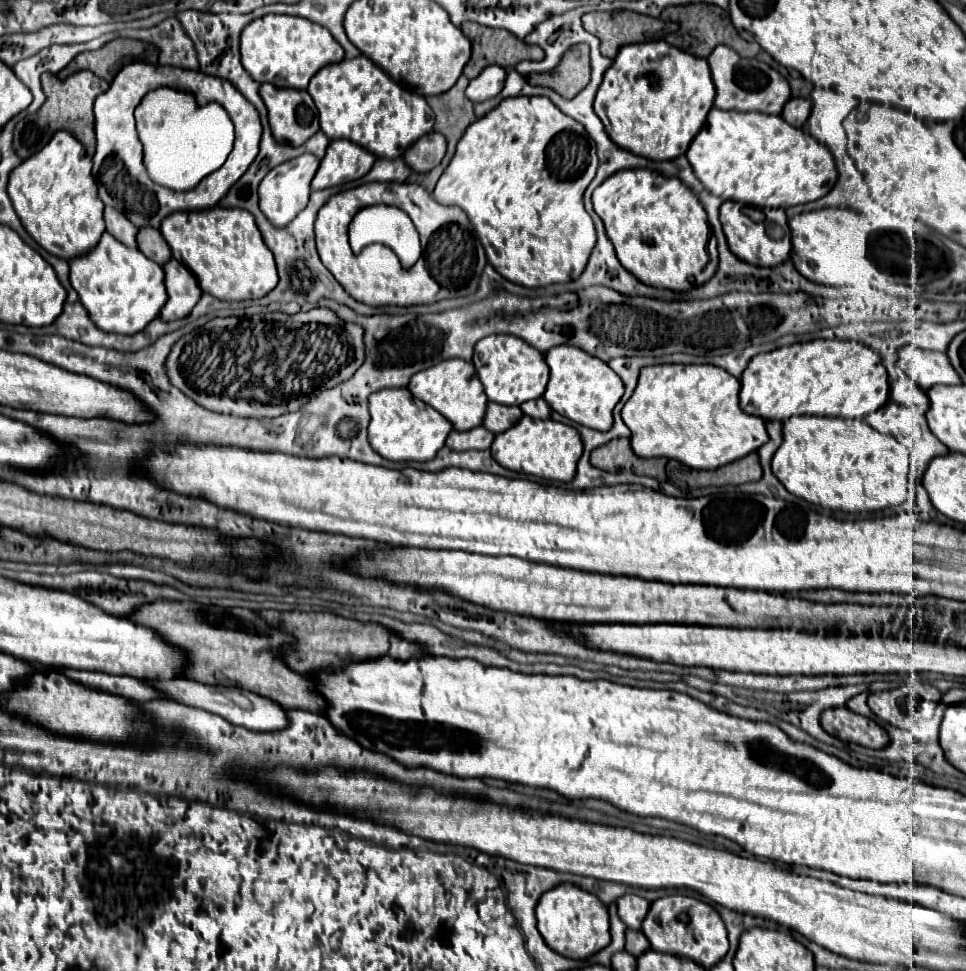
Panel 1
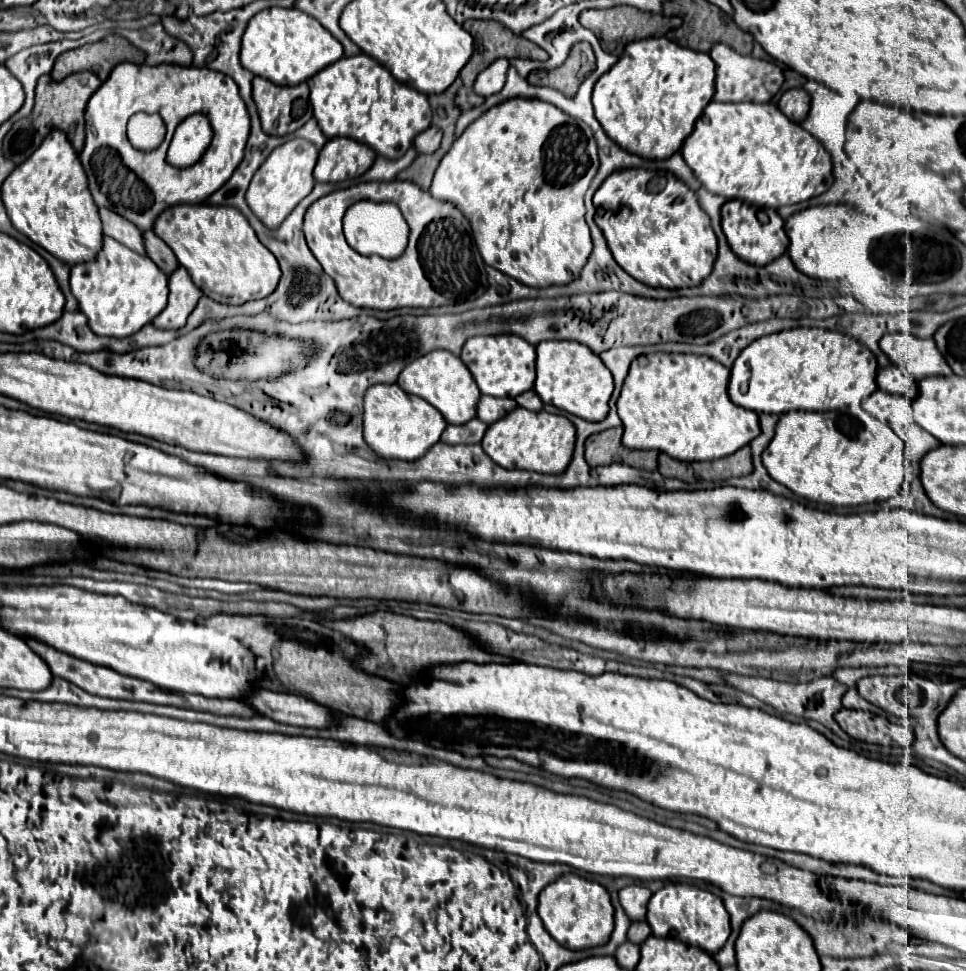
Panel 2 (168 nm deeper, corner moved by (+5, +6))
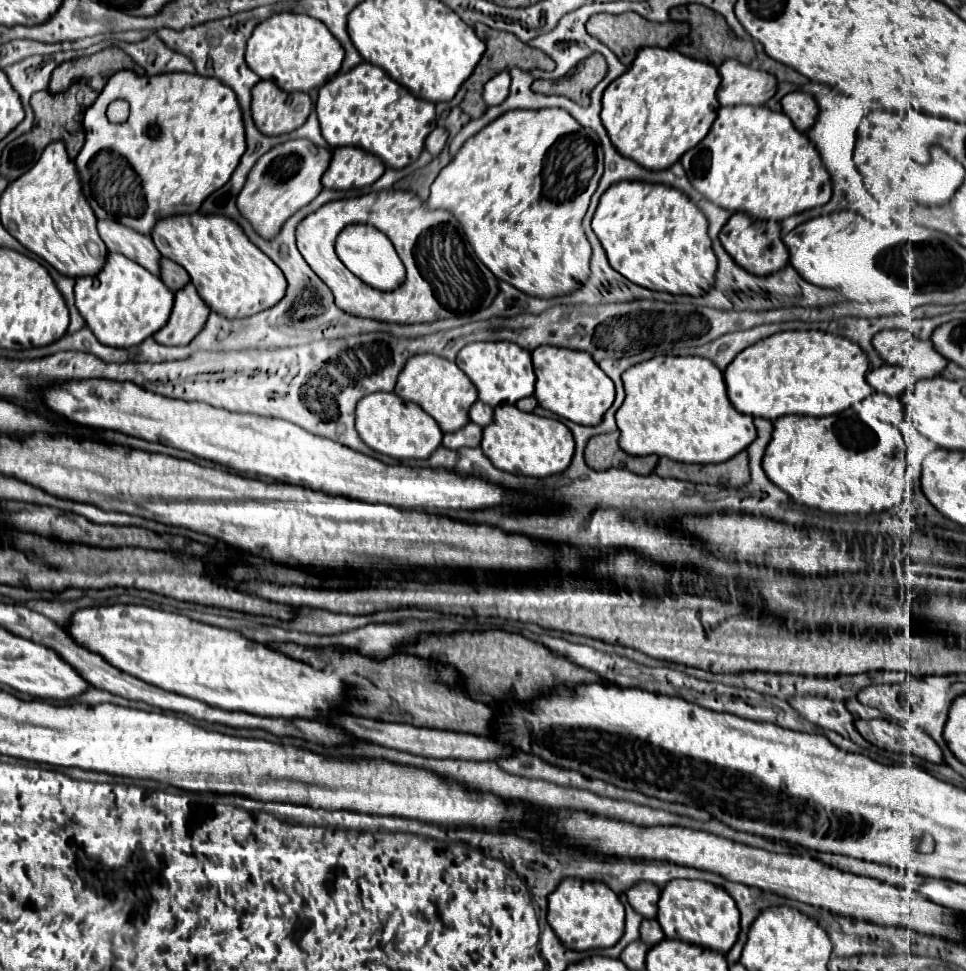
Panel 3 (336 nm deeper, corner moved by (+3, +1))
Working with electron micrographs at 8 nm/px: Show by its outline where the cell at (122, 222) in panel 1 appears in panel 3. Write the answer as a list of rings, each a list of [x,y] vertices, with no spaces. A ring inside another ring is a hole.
[[[98,220],[98,232],[104,240],[108,252],[120,252],[130,260],[138,262],[152,274],[158,274],[160,266],[160,252],[154,246],[150,236],[144,236],[120,222],[114,220]]]

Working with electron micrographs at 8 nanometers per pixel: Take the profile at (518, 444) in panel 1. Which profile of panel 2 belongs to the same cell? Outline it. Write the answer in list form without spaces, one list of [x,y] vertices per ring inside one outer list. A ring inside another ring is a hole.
[[[516,407],[504,419],[492,423],[486,429],[484,439],[482,439],[480,445],[482,445],[484,453],[504,469],[526,469],[526,471],[536,471],[536,473],[562,473],[568,467],[570,459],[572,459],[574,441],[576,441],[576,429],[566,417],[550,415],[546,411],[534,413],[534,411],[528,411],[524,407]]]

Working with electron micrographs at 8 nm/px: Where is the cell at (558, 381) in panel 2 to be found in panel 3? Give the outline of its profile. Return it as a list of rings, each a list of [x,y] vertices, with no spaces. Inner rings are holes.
[[[540,346],[532,352],[532,362],[536,370],[534,396],[542,408],[584,426],[596,426],[602,422],[606,410],[614,402],[614,382],[588,352]]]

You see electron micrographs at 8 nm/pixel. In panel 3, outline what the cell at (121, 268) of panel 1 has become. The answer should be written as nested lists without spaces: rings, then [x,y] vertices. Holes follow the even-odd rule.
[[[108,254],[106,266],[96,276],[76,278],[76,308],[94,336],[116,348],[130,348],[160,330],[172,310],[174,294],[156,276],[132,262],[124,254]]]

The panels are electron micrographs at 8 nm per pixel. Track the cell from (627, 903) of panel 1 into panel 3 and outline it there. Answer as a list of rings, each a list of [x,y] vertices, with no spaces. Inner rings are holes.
[[[638,882],[626,892],[626,896],[630,906],[638,914],[642,914],[644,918],[656,918],[656,904],[660,898],[660,890],[656,890],[656,886],[652,886],[650,882]]]

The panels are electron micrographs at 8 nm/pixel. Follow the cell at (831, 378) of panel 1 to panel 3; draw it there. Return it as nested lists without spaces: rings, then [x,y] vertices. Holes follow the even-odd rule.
[[[788,330],[742,350],[724,370],[724,380],[728,398],[738,412],[776,420],[786,414],[830,416],[850,408],[872,394],[872,386],[866,382],[868,370],[864,350],[848,338],[820,330]]]

